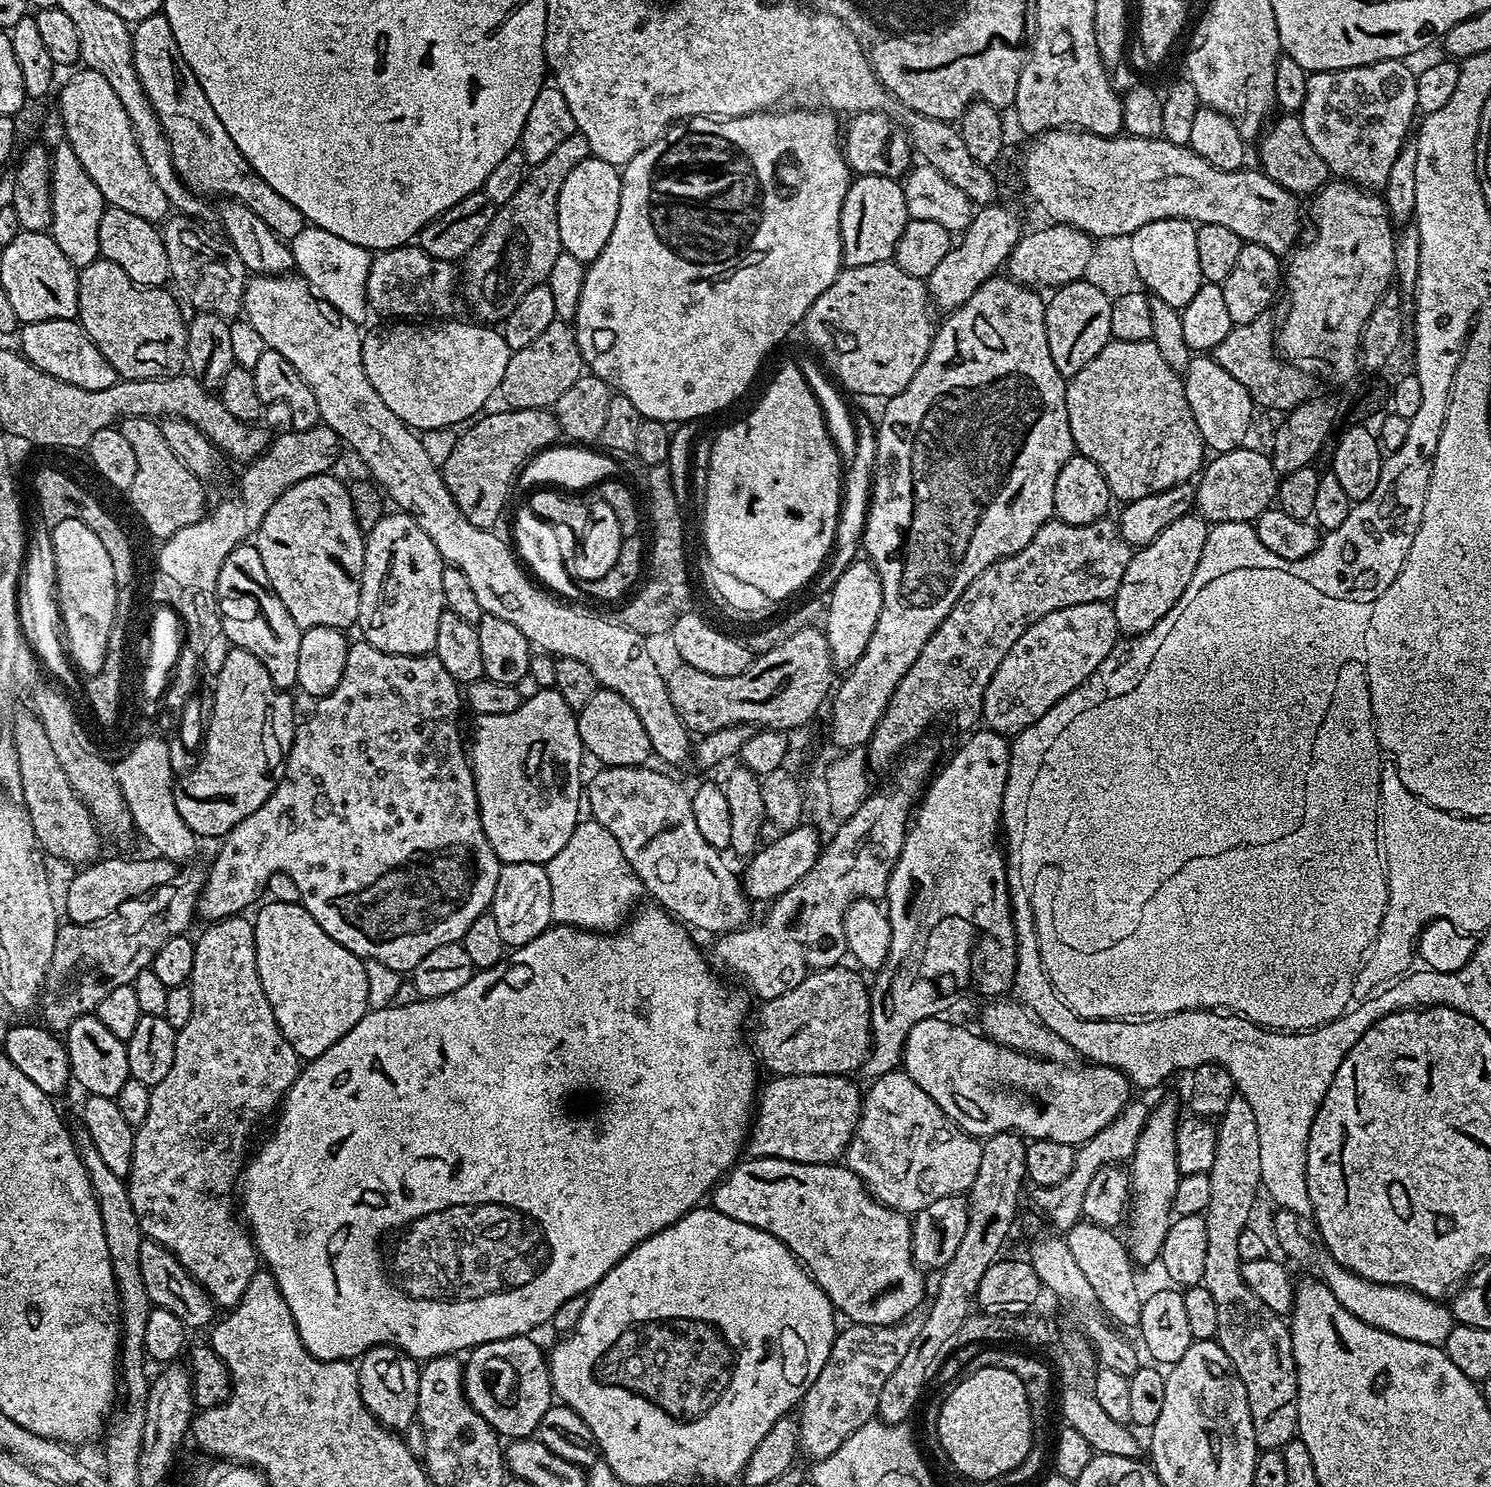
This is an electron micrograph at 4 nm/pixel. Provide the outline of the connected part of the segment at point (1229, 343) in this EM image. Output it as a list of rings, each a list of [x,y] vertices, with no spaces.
[[[1265,314],[1254,318],[1254,322],[1232,327],[1230,334],[1226,334],[1226,338],[1222,338],[1222,342],[1218,342],[1214,349],[1214,359],[1228,374],[1234,374],[1234,378],[1238,378],[1242,386],[1246,386],[1246,390],[1259,407],[1261,404],[1264,408],[1291,410],[1308,400],[1308,380],[1296,369],[1299,367],[1295,363],[1276,357],[1278,344],[1274,339],[1274,324],[1272,328],[1270,317],[1271,315]]]

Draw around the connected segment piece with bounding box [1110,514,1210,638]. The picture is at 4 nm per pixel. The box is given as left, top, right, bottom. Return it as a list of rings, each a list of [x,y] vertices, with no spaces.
[[[1189,514],[1170,522],[1170,526],[1166,526],[1166,530],[1162,530],[1162,534],[1154,538],[1154,542],[1137,547],[1133,551],[1130,566],[1126,566],[1126,574],[1122,574],[1122,582],[1110,601],[1117,629],[1125,637],[1141,636],[1142,633],[1149,632],[1162,618],[1166,618],[1166,614],[1170,614],[1170,610],[1182,598],[1182,594],[1192,587],[1194,570],[1198,570],[1198,562],[1206,546],[1209,527],[1209,521],[1203,516]]]

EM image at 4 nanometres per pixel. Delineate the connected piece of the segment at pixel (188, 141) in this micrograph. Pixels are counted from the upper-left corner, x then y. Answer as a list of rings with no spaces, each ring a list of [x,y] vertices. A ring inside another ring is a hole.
[[[163,14],[139,21],[132,28],[132,65],[138,70],[138,82],[142,82],[142,90],[170,144],[174,170],[188,189],[208,198],[231,198],[250,206],[278,239],[291,242],[306,227],[304,216],[298,206],[286,202],[274,186],[265,182],[234,146],[234,138],[226,134],[226,126],[214,114],[214,106],[210,106],[210,98],[194,78],[194,70],[182,58],[182,50],[174,42],[174,30],[170,30],[170,22]]]

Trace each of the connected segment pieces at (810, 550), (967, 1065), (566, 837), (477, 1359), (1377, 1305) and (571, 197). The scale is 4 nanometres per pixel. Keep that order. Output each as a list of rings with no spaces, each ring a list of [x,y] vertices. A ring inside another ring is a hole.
[[[792,366],[792,368],[784,368],[772,380],[772,385],[764,392],[764,397],[756,404],[756,409],[749,414],[745,420],[740,420],[737,424],[732,424],[729,428],[724,428],[716,436],[716,441],[711,441],[708,450],[708,480],[702,485],[702,492],[704,492],[704,548],[708,556],[716,559],[716,564],[720,568],[729,568],[735,570],[742,578],[747,578],[749,583],[754,583],[757,586],[765,586],[770,594],[782,594],[785,598],[791,597],[792,588],[800,588],[820,567],[824,564],[824,559],[828,556],[828,551],[832,548],[832,543],[835,545],[838,540],[838,525],[842,515],[842,476],[840,480],[840,468],[842,469],[842,461],[840,452],[836,448],[836,443],[832,440],[831,434],[828,433],[828,424],[824,420],[824,412],[820,408],[820,403],[814,398],[814,394],[810,390],[810,386],[806,382],[806,378],[801,374],[799,367]]]
[[[931,1016],[912,1027],[904,1043],[902,1069],[906,1075],[909,1075],[910,1078],[912,1078],[914,1082],[916,1082],[918,1086],[920,1086],[922,1090],[941,1107],[949,1119],[952,1120],[953,1124],[970,1136],[975,1138],[987,1138],[999,1132],[1015,1132],[1021,1137],[1027,1138],[1029,1141],[1053,1140],[1054,1142],[1079,1146],[1085,1144],[1090,1138],[1094,1138],[1094,1134],[1106,1130],[1106,1126],[1110,1126],[1110,1122],[1114,1122],[1114,1118],[1118,1118],[1118,1114],[1122,1114],[1122,1110],[1133,1099],[1133,1085],[1130,1083],[1128,1077],[1116,1068],[1107,1068],[1104,1064],[1084,1066],[1088,1068],[1076,1068],[1077,1066],[1055,1064],[1049,1060],[1041,1060],[1038,1056],[1028,1056],[1025,1052],[1016,1052],[1013,1048],[1003,1048],[1001,1044],[996,1044],[993,1040],[985,1038],[979,1031],[973,1030],[973,1032],[971,1032],[970,1029],[963,1028],[960,1024],[951,1024],[950,1021],[944,1019],[948,1018]]]
[[[555,687],[541,688],[534,691],[532,697],[525,699],[510,714],[498,714],[497,716],[476,716],[476,729],[472,732],[472,744],[470,740],[470,784],[476,787],[476,808],[480,811],[480,828],[484,831],[484,840],[487,847],[500,861],[501,865],[513,864],[514,862],[530,862],[531,864],[547,865],[566,842],[570,842],[570,834],[574,834],[576,825],[581,819],[582,813],[582,780],[580,784],[580,756],[585,755],[583,744],[580,743],[578,726],[576,725],[577,713],[562,698],[562,694]]]
[[[531,1335],[502,1338],[498,1342],[479,1344],[467,1353],[462,1364],[464,1374],[464,1395],[482,1418],[504,1438],[528,1438],[535,1433],[542,1422],[542,1414],[554,1403],[552,1375],[548,1369],[549,1357],[532,1341]]]
[[[1328,1262],[1322,1273],[1322,1279],[1329,1290],[1362,1322],[1374,1326],[1378,1330],[1386,1330],[1398,1338],[1410,1338],[1410,1342],[1443,1345],[1444,1340],[1452,1333],[1454,1317],[1451,1307],[1443,1303],[1428,1299],[1427,1296],[1412,1292],[1408,1288],[1396,1288],[1392,1284],[1375,1284],[1363,1280],[1349,1268],[1343,1268],[1335,1262]]]
[[[589,158],[578,162],[566,174],[556,198],[558,238],[565,253],[580,259],[587,266],[602,254],[616,225],[620,209],[621,169],[615,164]]]

